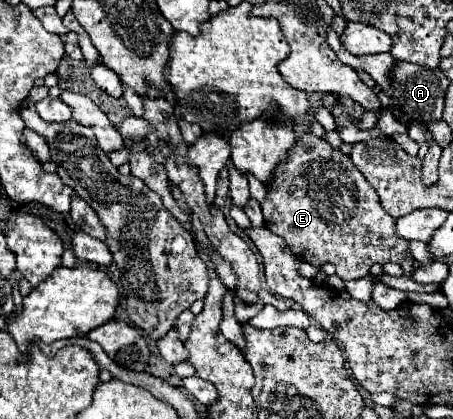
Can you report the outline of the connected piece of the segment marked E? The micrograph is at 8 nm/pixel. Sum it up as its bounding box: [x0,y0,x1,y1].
[262,133,412,281]

